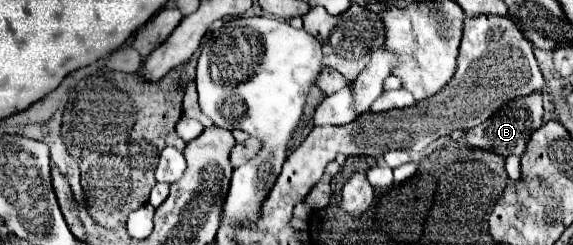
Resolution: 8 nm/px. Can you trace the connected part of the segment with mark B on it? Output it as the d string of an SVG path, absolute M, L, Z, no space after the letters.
M532 93L528 97L522 97L518 101L512 101L510 105L498 109L490 119L486 119L482 125L470 129L466 133L466 143L474 149L484 149L484 151L492 151L498 155L522 155L524 147L530 139L530 135L542 125L542 95L540 93Z

